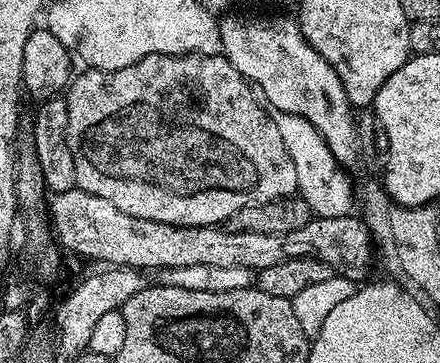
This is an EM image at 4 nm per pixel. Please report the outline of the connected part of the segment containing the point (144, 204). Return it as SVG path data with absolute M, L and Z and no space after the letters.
M222 53L150 54L129 64L129 68L116 70L87 68L82 72L84 74L74 75L73 81L65 91L69 112L67 139L69 148L73 152L75 184L78 189L93 192L93 196L102 196L103 199L109 200L109 204L121 208L121 212L129 212L129 216L164 222L170 226L219 226L226 223L227 218L233 216L233 212L237 212L237 208L249 208L253 204L269 204L278 198L292 197L298 191L297 170L293 168L293 160L289 160L289 152L285 148L285 142L281 140L281 132L274 117L270 113L266 114L268 111L253 93L247 79L241 76L241 72L237 72L237 68L233 68L231 61L224 58Z

